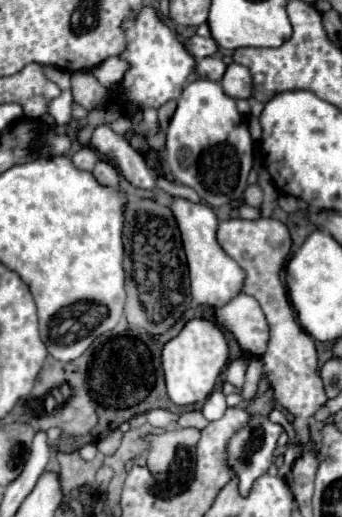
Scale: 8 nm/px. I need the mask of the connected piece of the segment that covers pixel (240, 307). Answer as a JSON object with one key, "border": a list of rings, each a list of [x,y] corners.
{"border":[[[239,294],[223,308],[217,308],[215,316],[221,326],[233,332],[243,350],[249,350],[257,356],[265,354],[269,342],[269,326],[255,298],[249,294]]]}

